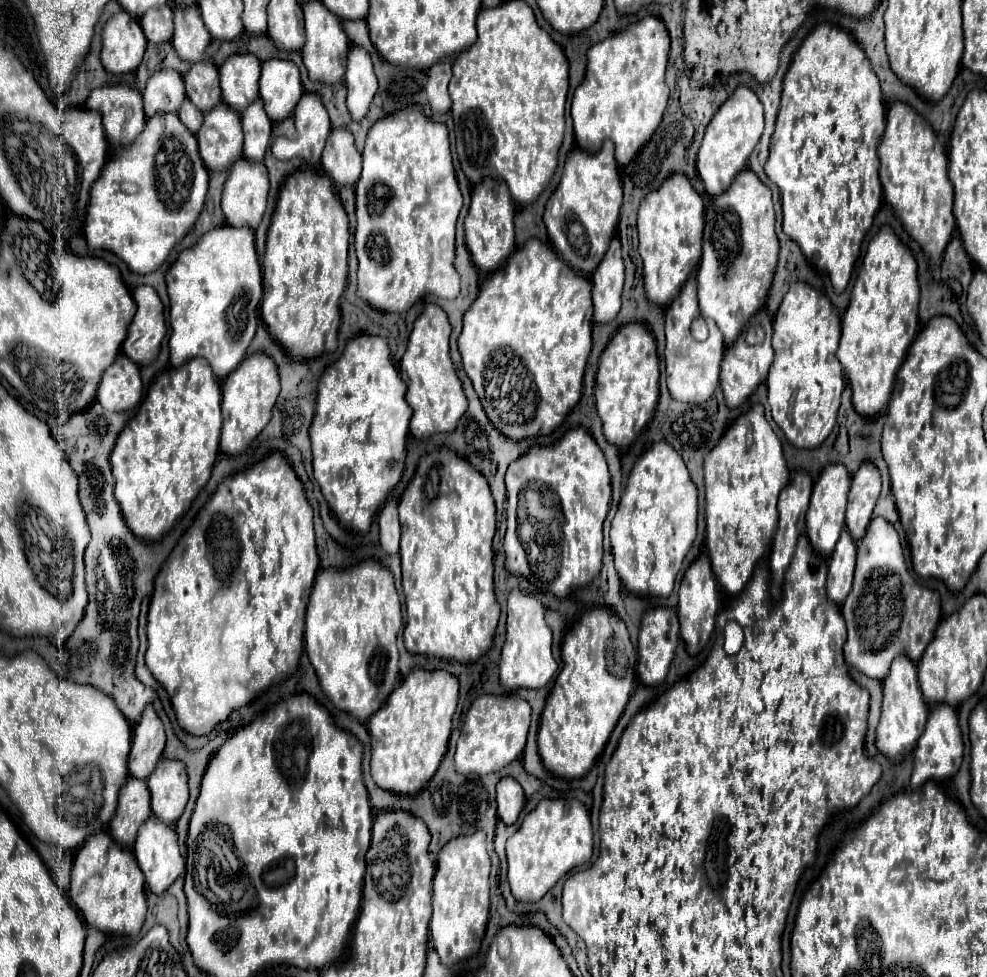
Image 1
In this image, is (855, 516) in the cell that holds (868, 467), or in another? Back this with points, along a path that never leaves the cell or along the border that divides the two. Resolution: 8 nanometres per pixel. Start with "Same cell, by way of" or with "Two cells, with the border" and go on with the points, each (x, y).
Same cell, by way of (869, 488), (856, 508)

